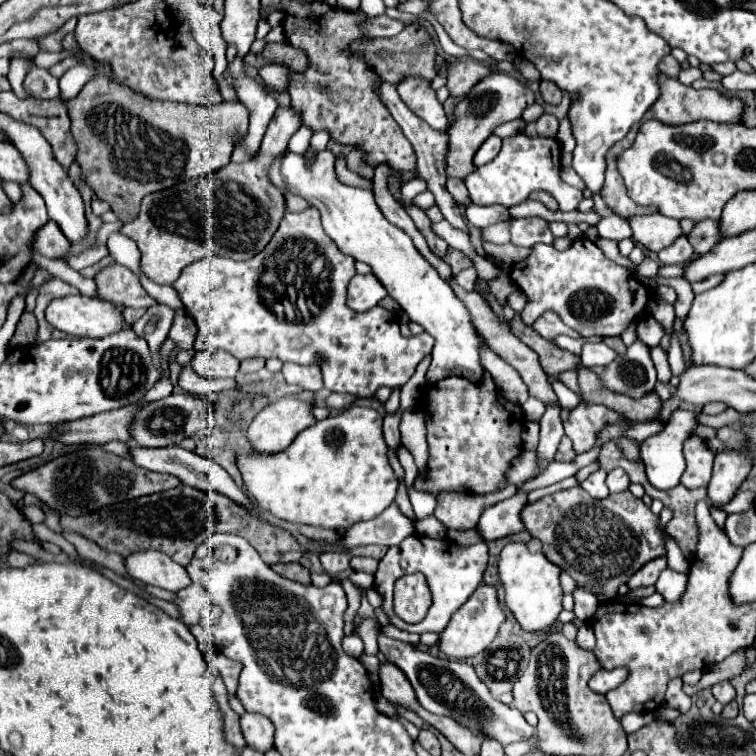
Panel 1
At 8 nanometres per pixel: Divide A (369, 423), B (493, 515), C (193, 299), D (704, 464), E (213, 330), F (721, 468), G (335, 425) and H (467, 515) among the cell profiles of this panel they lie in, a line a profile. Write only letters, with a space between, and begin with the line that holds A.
A G
B
C E
D
F
H

